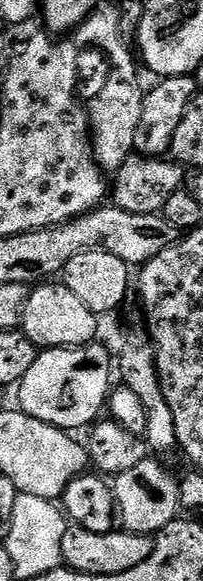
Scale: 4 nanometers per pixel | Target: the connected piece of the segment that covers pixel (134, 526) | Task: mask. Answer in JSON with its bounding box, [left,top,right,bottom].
[114,459,183,537]

